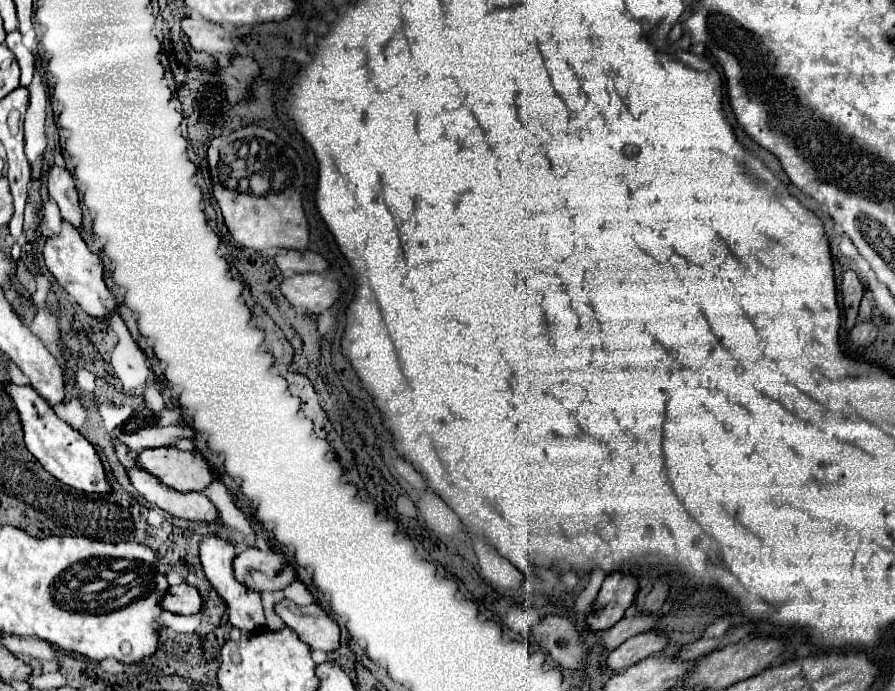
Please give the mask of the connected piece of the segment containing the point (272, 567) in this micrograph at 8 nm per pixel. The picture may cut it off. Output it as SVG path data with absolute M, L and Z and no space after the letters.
M249 547L237 555L233 569L241 583L257 587L257 591L285 589L297 579L297 569L289 563L287 555L275 549Z

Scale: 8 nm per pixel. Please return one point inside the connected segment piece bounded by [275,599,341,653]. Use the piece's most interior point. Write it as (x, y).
(313, 623)

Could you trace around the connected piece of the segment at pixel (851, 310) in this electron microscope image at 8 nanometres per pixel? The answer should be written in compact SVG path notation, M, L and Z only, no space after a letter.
M847 271L841 281L841 295L843 295L843 307L845 315L857 315L859 301L863 297L863 285L855 271Z

